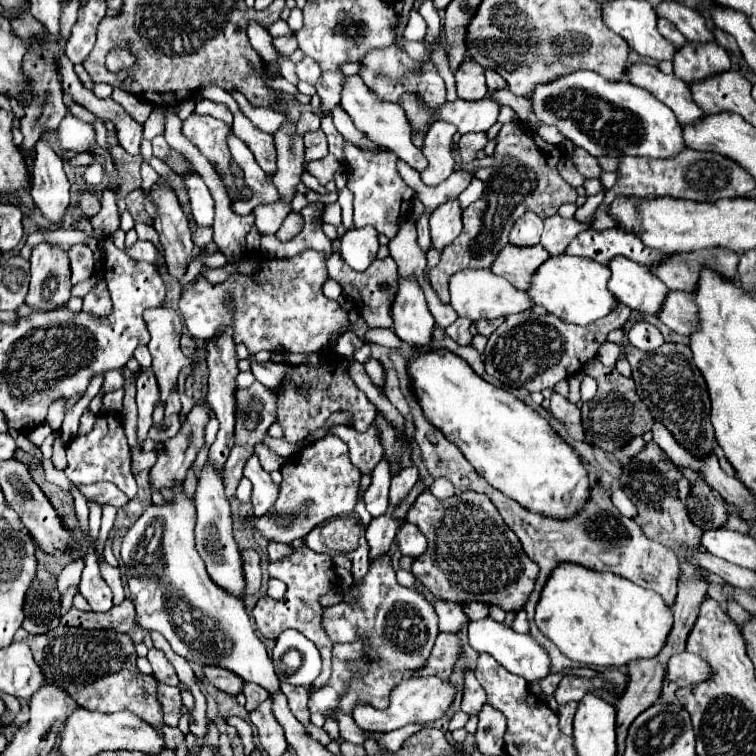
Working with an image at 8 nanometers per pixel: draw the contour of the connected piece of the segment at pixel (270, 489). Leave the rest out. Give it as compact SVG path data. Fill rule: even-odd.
M253 454L249 462L243 468L243 476L251 480L253 484L253 494L251 494L251 504L253 504L253 514L261 516L271 510L273 502L277 500L277 486L271 482L271 476L261 468L259 458Z

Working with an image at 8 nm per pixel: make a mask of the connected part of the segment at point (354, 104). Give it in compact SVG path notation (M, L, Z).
M349 76L345 86L343 86L343 94L341 94L341 108L349 114L355 128L365 132L373 142L393 150L401 160L405 160L417 172L423 172L427 168L427 164L429 164L427 158L411 140L409 122L407 122L407 116L405 116L405 110L401 108L401 104L387 102L387 100L379 98L359 76Z

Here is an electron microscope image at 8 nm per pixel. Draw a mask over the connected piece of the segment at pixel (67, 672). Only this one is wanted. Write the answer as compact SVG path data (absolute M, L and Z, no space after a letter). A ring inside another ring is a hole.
M57 626L47 634L29 634L21 628L17 630L15 640L29 644L35 662L45 674L45 684L63 688L79 706L101 712L129 710L149 722L171 750L185 740L185 734L179 728L171 728L163 722L163 706L157 698L157 680L153 680L151 674L141 674L137 670L137 652L129 634L117 634L113 630L69 630L67 626Z

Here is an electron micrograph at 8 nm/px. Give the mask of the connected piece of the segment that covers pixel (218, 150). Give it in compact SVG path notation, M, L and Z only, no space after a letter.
M193 112L183 122L183 134L199 148L199 152L211 162L217 176L227 188L227 194L231 200L251 200L251 188L245 184L243 190L237 190L235 174L231 170L233 156L227 146L229 134L233 134L233 128L213 116L201 116Z

